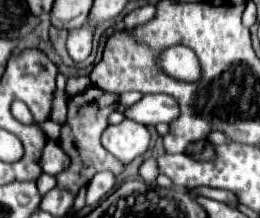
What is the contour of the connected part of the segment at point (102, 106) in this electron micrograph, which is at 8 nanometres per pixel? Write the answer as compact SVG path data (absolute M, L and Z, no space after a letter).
M88 88L84 94L76 94L68 100L68 118L62 126L62 140L60 140L60 146L66 150L66 154L70 154L72 158L72 164L68 170L64 170L62 174L58 174L58 188L68 188L70 192L78 194L80 186L88 184L90 178L96 174L96 172L102 172L102 170L110 170L114 172L116 176L120 176L120 168L124 172L124 164L120 164L100 142L100 136L102 132L106 130L108 122L108 114L116 108L118 104L118 94L110 94L110 92L104 92L102 88Z

